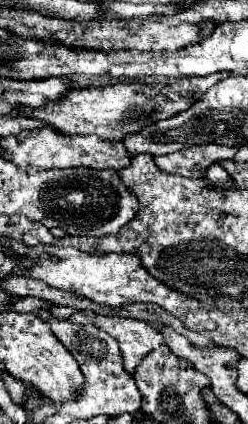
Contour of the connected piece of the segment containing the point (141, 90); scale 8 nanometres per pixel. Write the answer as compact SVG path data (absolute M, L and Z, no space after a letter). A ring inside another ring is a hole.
M215 72L209 76L173 78L163 82L131 82L131 84L107 84L89 86L81 90L69 90L61 104L47 104L45 108L19 108L17 114L47 122L61 134L97 134L103 140L123 140L129 132L141 132L145 124L175 116L183 108L189 108L199 100L213 84L227 78L229 72Z

